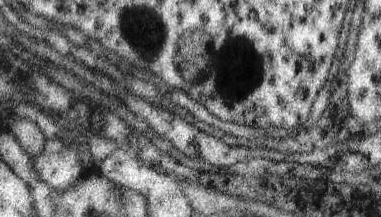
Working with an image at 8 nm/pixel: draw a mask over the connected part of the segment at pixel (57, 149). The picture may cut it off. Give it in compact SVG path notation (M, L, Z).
M45 138L43 150L32 158L39 181L65 191L81 173L81 165L77 163L80 151L69 142L53 138Z

